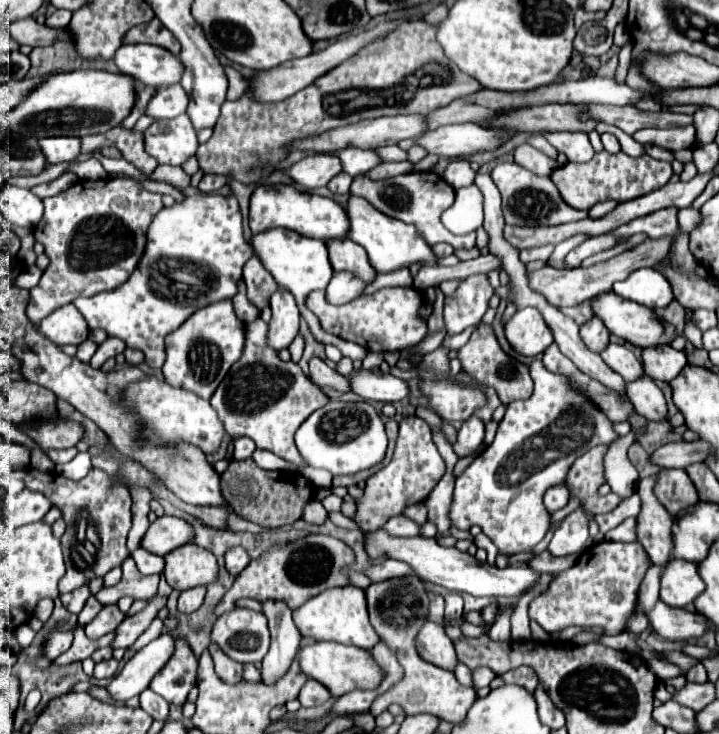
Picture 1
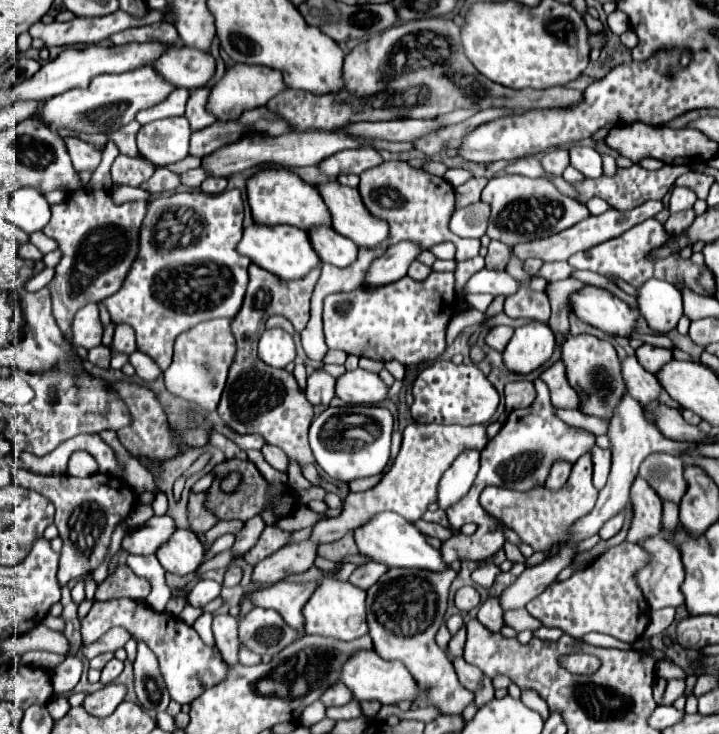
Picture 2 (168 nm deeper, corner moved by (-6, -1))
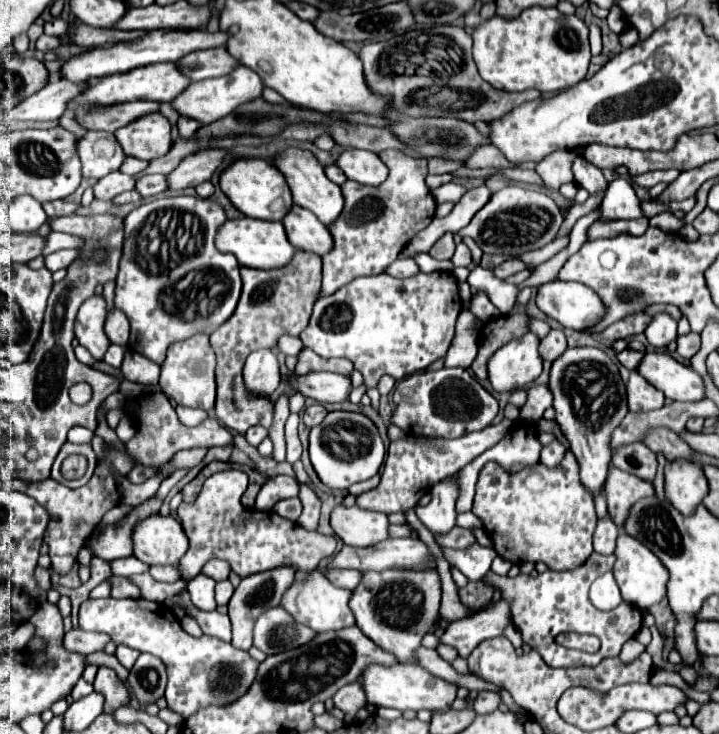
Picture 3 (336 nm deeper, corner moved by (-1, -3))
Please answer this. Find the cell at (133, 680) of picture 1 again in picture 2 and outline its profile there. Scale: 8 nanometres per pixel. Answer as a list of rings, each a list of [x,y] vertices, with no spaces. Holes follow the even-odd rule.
[[[104,685],[102,689],[88,693],[82,701],[82,707],[94,717],[108,717],[124,701],[124,695],[124,685]]]

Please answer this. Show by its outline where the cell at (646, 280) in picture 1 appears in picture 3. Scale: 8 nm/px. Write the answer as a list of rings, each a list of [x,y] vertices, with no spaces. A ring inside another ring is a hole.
[[[665,311],[655,313],[645,329],[645,337],[655,347],[667,347],[673,339],[677,339],[677,321]]]

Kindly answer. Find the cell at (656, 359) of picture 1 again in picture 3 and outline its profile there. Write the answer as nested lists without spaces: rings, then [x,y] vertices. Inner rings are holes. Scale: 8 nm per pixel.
[[[625,349],[625,351],[617,353],[617,359],[621,361],[621,365],[625,365],[631,371],[641,365],[643,357],[645,357],[645,351],[633,351],[633,349]]]

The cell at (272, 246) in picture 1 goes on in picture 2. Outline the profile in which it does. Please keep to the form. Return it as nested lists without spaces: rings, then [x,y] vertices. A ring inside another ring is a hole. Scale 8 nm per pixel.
[[[250,225],[244,229],[242,239],[238,243],[238,253],[246,255],[252,263],[264,267],[266,271],[282,277],[282,279],[302,279],[312,267],[316,267],[320,263],[318,255],[314,253],[308,233],[298,229],[298,227],[290,227],[290,225],[274,225],[274,227],[266,227],[266,225]]]

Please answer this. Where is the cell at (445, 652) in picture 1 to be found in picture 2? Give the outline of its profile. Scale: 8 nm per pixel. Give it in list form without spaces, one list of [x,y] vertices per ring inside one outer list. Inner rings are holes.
[[[452,659],[452,663],[454,663],[454,669],[456,669],[460,683],[466,689],[470,689],[474,693],[474,691],[478,691],[478,687],[482,687],[482,673],[478,671],[478,667],[466,663],[464,659]]]

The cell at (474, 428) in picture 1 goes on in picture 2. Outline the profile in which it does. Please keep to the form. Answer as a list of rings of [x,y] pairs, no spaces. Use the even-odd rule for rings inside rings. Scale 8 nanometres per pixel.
[[[468,449],[456,457],[452,467],[442,475],[442,479],[438,483],[440,509],[446,511],[448,507],[458,503],[458,499],[462,499],[470,491],[470,487],[476,479],[478,467],[480,467],[480,453],[474,449]]]

